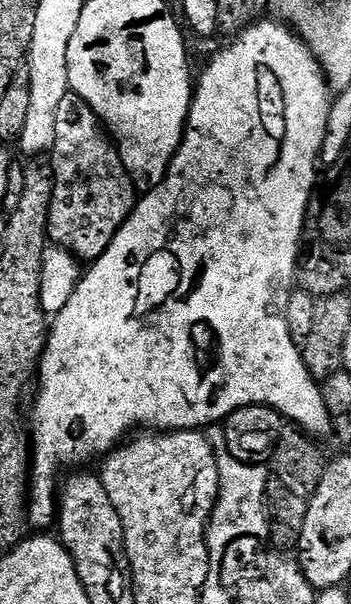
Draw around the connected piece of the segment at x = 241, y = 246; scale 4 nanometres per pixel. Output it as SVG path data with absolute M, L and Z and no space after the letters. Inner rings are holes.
M264 18L255 24L251 24L245 32L240 33L228 45L209 62L204 68L204 73L199 73L198 79L194 84L192 93L192 106L188 109L188 122L184 126L184 136L180 140L180 149L176 151L176 157L172 159L172 165L168 167L164 180L157 188L147 189L137 199L136 208L128 216L126 223L120 227L118 234L110 242L110 246L104 251L97 260L91 261L92 268L84 275L81 275L77 288L72 293L70 300L62 310L54 316L48 329L48 344L44 347L44 353L40 359L40 367L38 369L38 383L34 388L34 396L36 392L36 405L30 408L30 487L28 489L28 524L36 527L36 530L48 530L53 527L54 521L58 516L58 485L61 483L60 471L63 468L72 468L68 470L76 470L81 466L88 466L91 460L99 461L101 458L107 457L127 437L129 434L135 433L137 430L159 430L161 433L170 431L187 432L189 430L204 430L209 426L219 425L228 419L230 413L239 408L246 406L254 406L255 404L265 404L266 407L279 412L285 421L293 420L297 429L303 430L307 435L313 438L321 438L320 436L332 436L333 418L328 413L327 404L324 401L324 393L321 385L310 374L310 370L306 370L304 366L304 353L290 338L290 326L286 326L286 306L290 302L296 284L296 269L302 251L302 237L306 232L306 217L308 214L308 205L314 199L314 189L318 184L318 176L316 180L316 168L318 169L318 161L320 159L320 151L324 145L326 138L326 126L328 125L328 110L330 107L330 89L327 80L324 79L324 73L321 72L319 64L313 59L311 52L304 47L303 41L293 32L293 29L285 26L283 23L277 22L272 18Z

